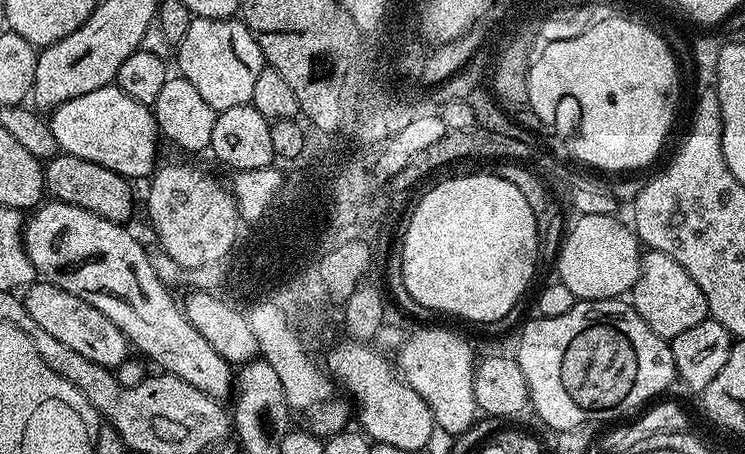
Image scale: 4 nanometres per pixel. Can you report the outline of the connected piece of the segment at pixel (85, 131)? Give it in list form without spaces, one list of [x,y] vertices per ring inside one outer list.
[[[115,83],[90,90],[90,94],[82,94],[82,98],[70,98],[70,102],[62,102],[51,109],[50,127],[61,153],[106,166],[106,170],[114,170],[129,181],[151,177],[158,167],[158,129],[151,107],[134,102],[134,98]]]

